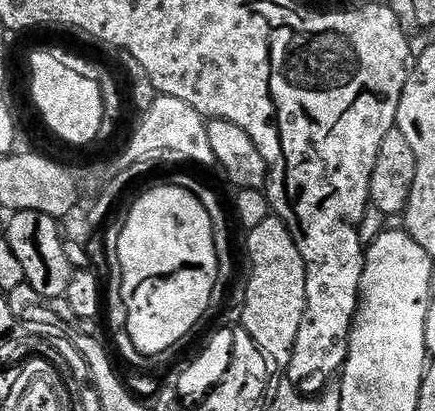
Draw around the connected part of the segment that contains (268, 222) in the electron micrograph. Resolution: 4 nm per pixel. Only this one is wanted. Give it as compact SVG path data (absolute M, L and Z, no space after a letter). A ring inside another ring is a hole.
M269 216L257 224L257 228L246 231L247 258L251 261L251 275L247 278L247 291L243 294L243 322L241 329L253 336L253 344L261 348L261 352L272 367L285 368L293 356L293 348L297 344L297 328L301 328L301 320L305 316L305 260L301 260L301 252L297 252L297 244L289 232L286 221L276 216Z

